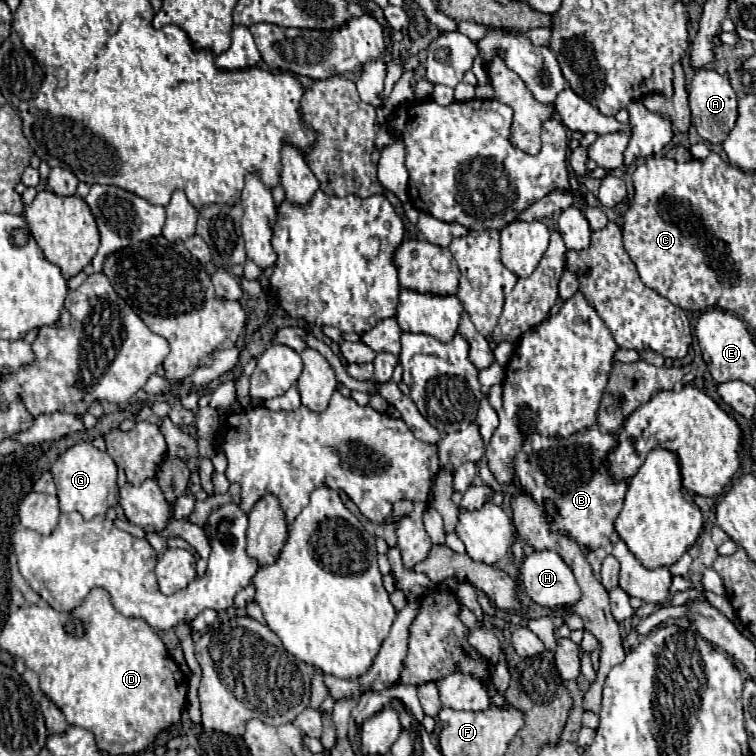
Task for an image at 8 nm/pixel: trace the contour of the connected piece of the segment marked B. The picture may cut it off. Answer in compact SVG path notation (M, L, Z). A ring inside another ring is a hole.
M597 424L591 426L591 430L561 440L543 438L529 426L523 428L527 430L527 442L519 452L519 458L515 458L515 486L529 492L537 502L551 500L559 510L559 518L551 522L553 528L569 534L581 548L607 546L627 492L627 484L611 482L611 478L607 478L607 468L603 466L603 454L615 446L615 436L601 434Z

